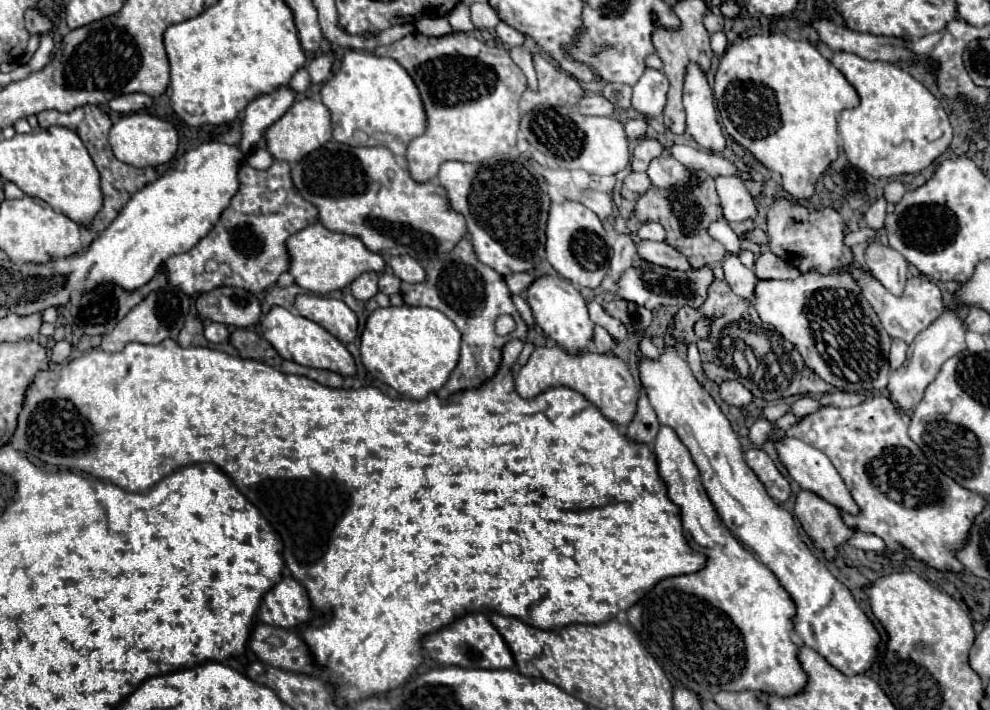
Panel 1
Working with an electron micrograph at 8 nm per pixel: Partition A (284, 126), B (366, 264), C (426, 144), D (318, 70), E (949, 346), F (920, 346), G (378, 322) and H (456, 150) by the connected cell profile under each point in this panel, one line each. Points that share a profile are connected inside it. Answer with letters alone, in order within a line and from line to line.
A
B
C H
D
E F
G

